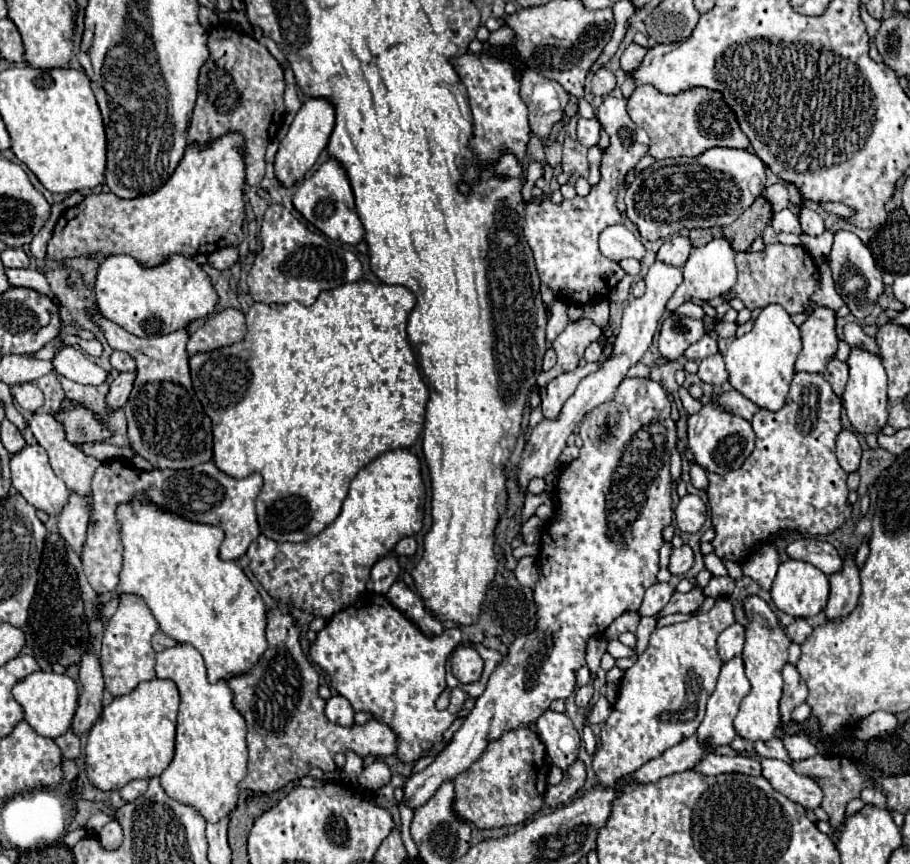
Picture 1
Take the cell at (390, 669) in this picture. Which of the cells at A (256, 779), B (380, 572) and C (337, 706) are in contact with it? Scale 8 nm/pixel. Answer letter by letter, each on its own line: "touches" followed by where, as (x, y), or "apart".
A: touches (391, 730)
B: touches (375, 592)
C: touches (346, 699)

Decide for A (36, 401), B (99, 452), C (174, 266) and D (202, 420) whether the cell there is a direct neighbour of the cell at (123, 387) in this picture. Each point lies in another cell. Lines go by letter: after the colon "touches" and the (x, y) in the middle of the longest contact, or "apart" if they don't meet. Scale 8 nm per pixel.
A: apart
B: apart
C: apart
D: touches (131, 389)

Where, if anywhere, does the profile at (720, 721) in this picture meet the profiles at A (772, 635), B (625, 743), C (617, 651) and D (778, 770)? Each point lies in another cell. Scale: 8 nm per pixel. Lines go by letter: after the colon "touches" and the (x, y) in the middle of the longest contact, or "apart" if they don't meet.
A: touches (744, 696)
B: touches (708, 698)
C: apart
D: apart

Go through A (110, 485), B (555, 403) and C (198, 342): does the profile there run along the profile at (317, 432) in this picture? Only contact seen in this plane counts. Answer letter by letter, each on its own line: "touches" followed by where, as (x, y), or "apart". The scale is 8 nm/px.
A: touches (242, 478)
B: apart
C: touches (228, 344)

